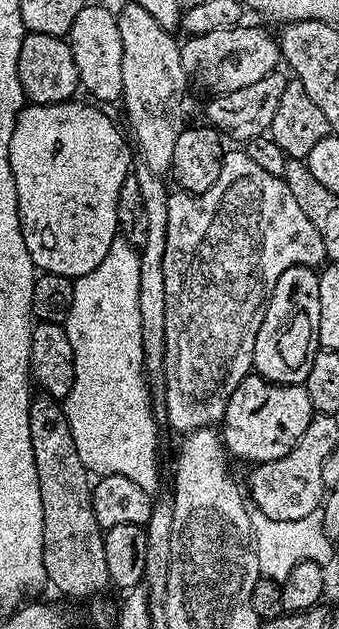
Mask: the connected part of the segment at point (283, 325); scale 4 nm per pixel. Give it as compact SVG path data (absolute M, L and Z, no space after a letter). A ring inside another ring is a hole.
M313 267L286 268L274 284L274 292L268 298L266 312L262 316L262 328L254 340L252 365L255 373L277 386L299 386L310 376L314 356L322 347L318 336L318 284L320 275Z

